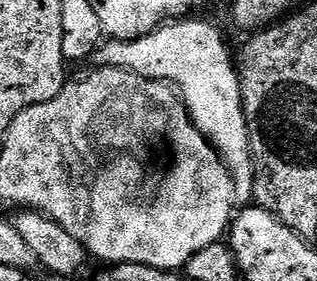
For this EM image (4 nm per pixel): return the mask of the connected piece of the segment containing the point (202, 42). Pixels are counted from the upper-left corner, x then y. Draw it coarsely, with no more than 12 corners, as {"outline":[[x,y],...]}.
{"outline":[[189,17],[102,42],[97,67],[168,83],[223,159],[250,152],[240,76]]}

